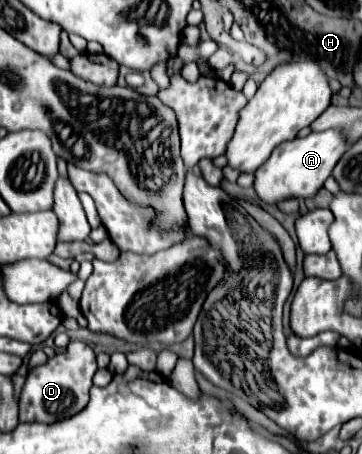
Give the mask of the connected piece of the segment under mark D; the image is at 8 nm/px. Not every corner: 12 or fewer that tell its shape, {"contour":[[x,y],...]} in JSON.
{"contour":[[82,341],[30,369],[20,421],[88,405],[96,353]]}

